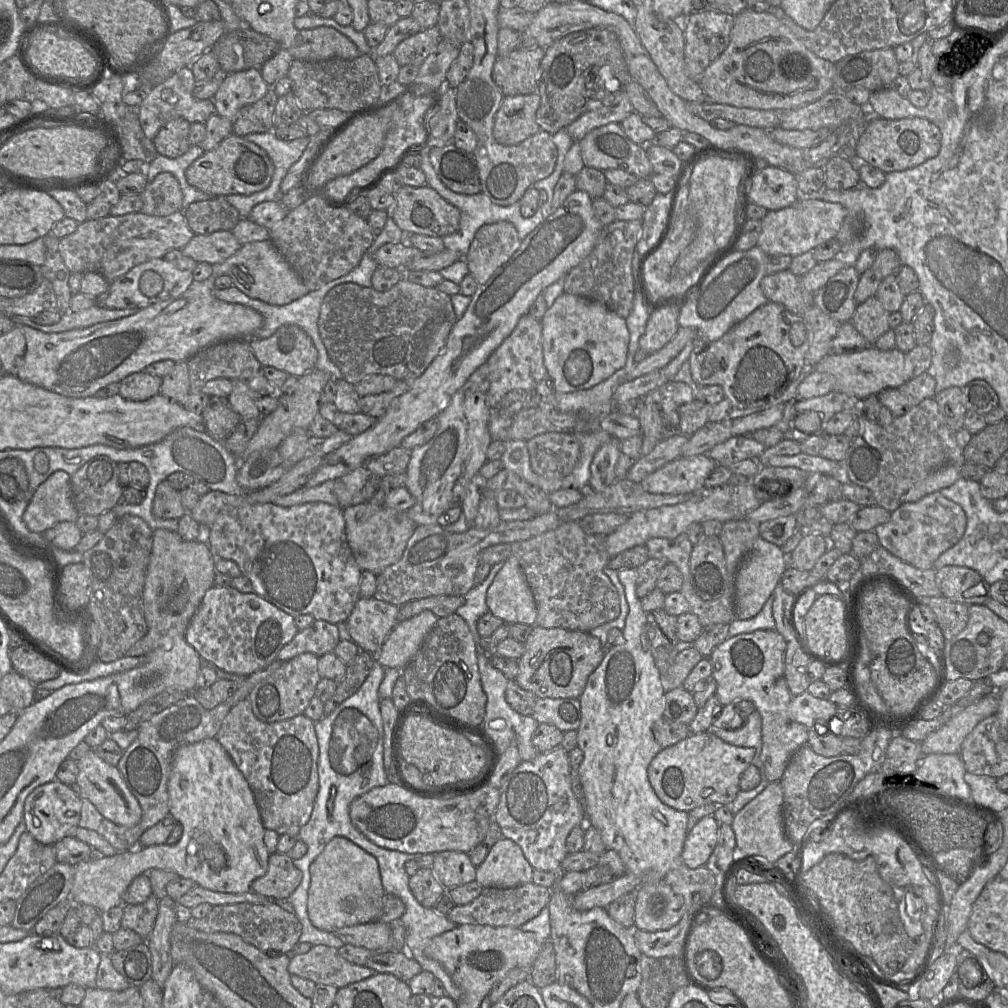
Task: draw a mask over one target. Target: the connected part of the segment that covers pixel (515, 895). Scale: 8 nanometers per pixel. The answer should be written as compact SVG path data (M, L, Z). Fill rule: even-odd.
M533 882L512 888L485 887L472 902L465 905L455 905L448 913L448 918L456 925L480 924L520 928L523 924L536 917L548 905L550 897L551 889Z

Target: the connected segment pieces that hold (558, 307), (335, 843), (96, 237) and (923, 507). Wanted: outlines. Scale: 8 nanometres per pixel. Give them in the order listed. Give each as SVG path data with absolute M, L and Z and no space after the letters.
M563 293L540 321L544 364L554 381L555 394L591 388L625 365L630 340L626 319L603 304Z
M336 836L310 865L307 912L313 926L335 933L345 926L369 923L382 912L384 888L377 859L348 838Z
M182 211L168 216L150 216L141 212L108 215L80 223L72 234L60 239L59 251L71 273L93 272L112 283L138 264L163 258L173 249L182 250L194 235Z
M931 493L921 500L901 504L891 512L890 520L875 527L879 543L891 554L921 570L931 569L946 550L963 537L967 518L960 505L941 495Z

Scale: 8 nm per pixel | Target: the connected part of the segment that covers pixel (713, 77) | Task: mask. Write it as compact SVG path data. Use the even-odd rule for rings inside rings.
M745 9L734 16L727 48L706 68L698 83L713 103L791 111L831 92L834 74L834 64L808 50L775 15Z

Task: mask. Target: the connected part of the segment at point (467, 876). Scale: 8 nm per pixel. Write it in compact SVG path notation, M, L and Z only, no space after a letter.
M438 852L435 854L431 869L446 889L476 881L477 867L472 864L466 852Z

